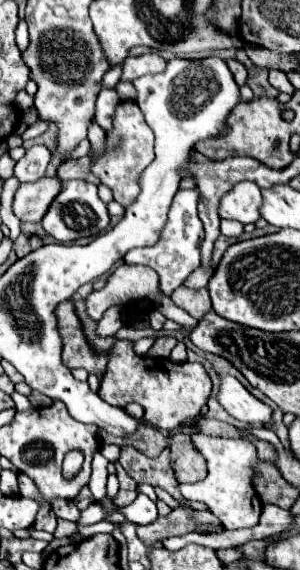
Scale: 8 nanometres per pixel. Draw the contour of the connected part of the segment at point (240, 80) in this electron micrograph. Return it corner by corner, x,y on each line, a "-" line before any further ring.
228,59
226,63
228,63
228,67
230,67
232,75
234,75
234,81
238,85
244,85
246,83
246,67
238,59

